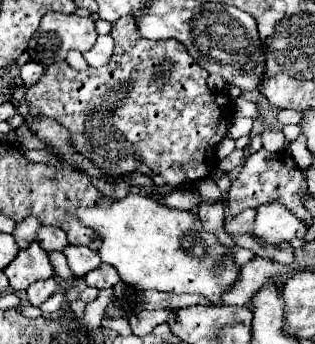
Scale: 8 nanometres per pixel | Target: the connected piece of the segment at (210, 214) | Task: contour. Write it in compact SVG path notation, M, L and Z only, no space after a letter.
M203 200L199 204L199 220L205 226L205 230L213 232L219 238L219 244L223 248L227 248L227 252L231 254L231 250L235 248L235 240L223 230L223 210L225 210L225 206L221 202L211 204L211 202Z

